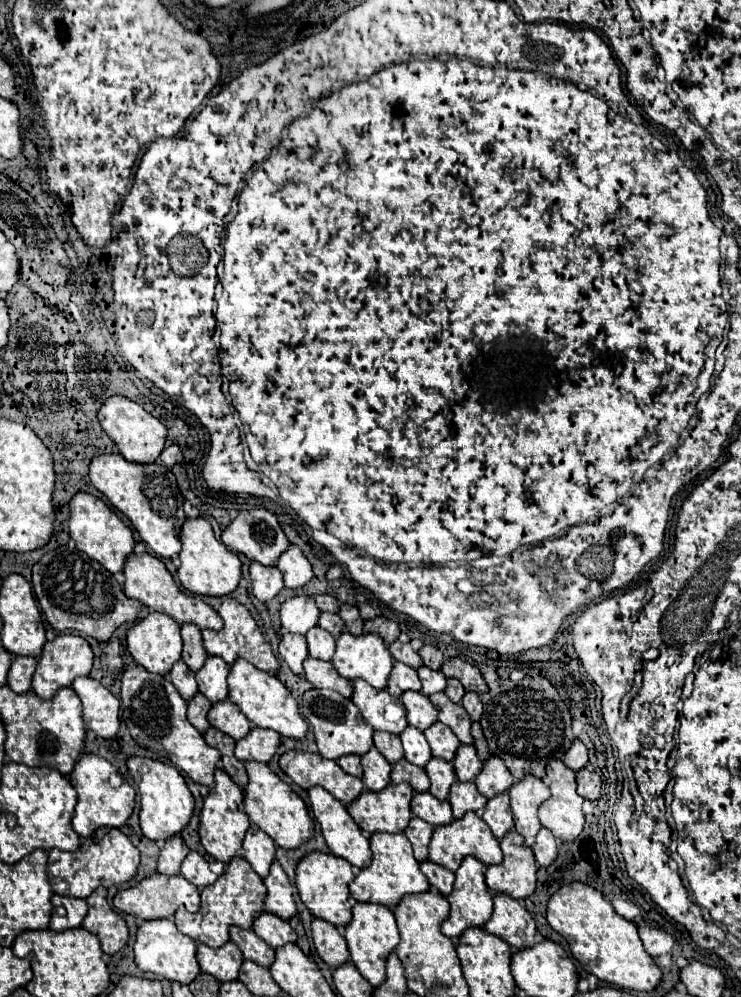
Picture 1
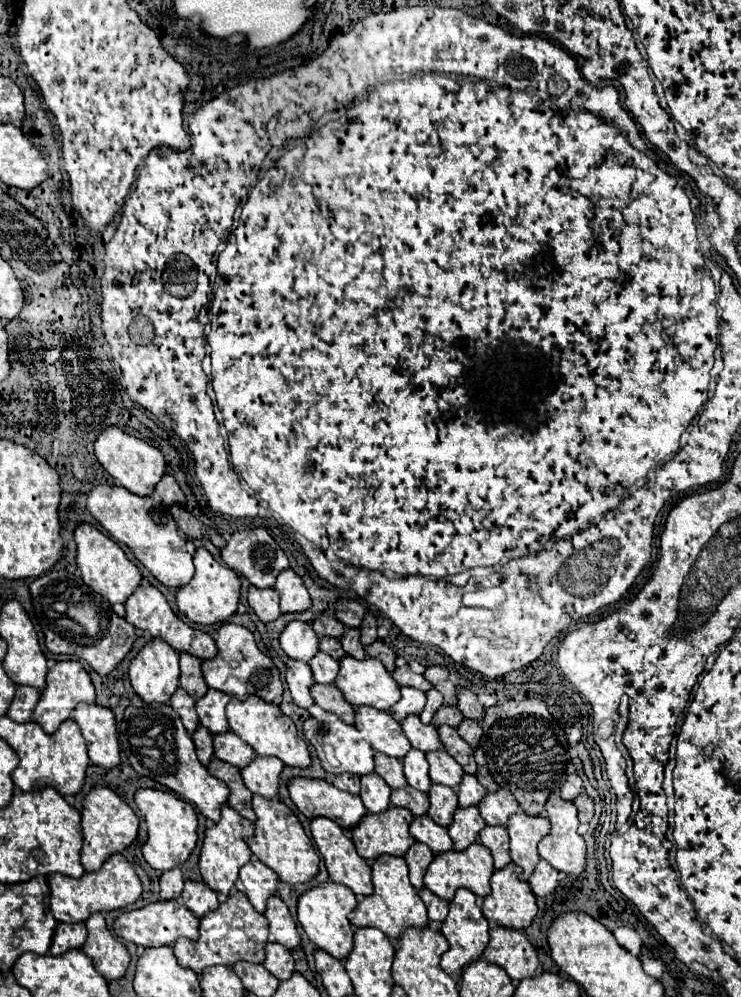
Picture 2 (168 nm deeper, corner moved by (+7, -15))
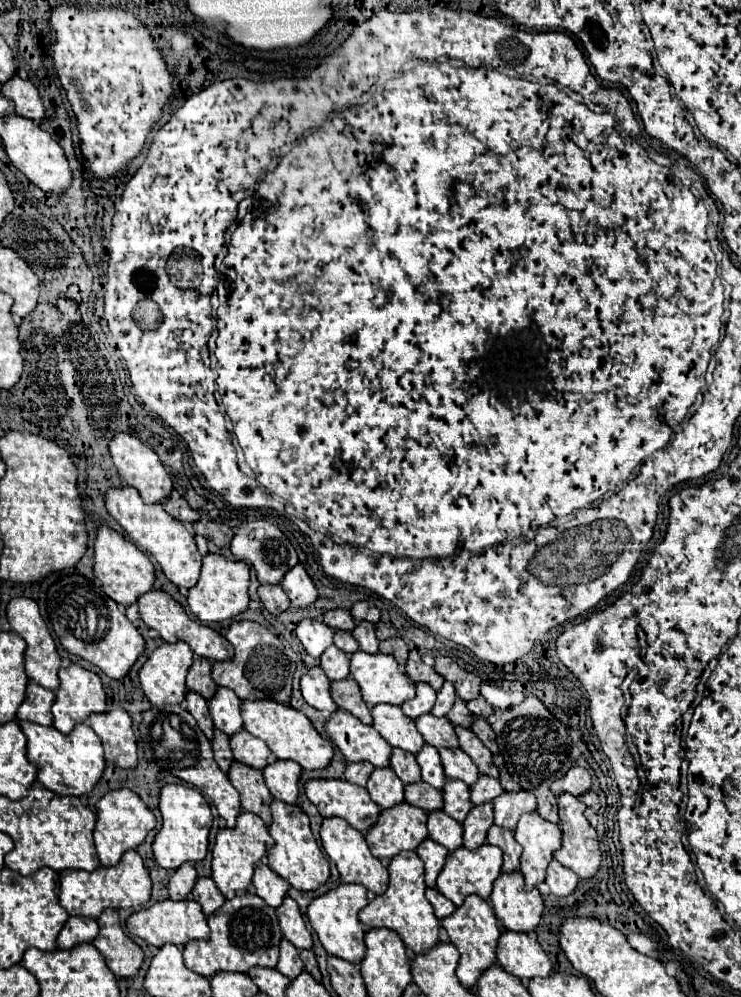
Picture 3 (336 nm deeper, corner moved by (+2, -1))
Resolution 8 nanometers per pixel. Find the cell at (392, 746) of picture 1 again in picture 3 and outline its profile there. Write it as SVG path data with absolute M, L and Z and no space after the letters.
M393 749L391 769L397 773L397 777L399 777L405 785L421 779L421 773L419 773L419 765L417 765L417 761L415 761L415 755L405 753L405 751L401 751L401 749Z

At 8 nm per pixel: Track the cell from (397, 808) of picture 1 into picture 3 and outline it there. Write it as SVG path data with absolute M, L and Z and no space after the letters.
M401 803L379 813L377 825L369 829L365 841L377 859L391 859L399 851L413 851L427 837L427 813L415 805Z

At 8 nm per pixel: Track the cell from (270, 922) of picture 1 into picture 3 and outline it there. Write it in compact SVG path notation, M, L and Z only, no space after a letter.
M283 939L281 945L279 945L279 963L277 963L277 969L283 975L287 975L289 979L297 977L297 973L303 971L303 961L299 959L299 951L287 939Z

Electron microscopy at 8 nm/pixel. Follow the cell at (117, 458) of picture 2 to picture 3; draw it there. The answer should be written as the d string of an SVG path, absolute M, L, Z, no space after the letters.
M129 433L113 435L113 439L109 441L109 453L111 453L113 463L119 471L119 475L123 477L123 481L129 487L135 487L145 503L163 503L165 497L171 493L171 487L173 487L171 475L167 473L159 455L151 447L147 447L139 437L129 435Z

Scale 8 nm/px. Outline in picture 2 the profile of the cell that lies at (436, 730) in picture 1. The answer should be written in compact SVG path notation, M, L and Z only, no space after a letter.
M444 749L426 753L426 759L430 763L430 779L432 779L432 783L440 783L440 785L448 785L452 789L458 789L464 771Z

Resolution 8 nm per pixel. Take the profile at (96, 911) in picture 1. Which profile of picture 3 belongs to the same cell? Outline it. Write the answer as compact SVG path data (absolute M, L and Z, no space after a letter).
M105 909L97 923L99 935L93 939L93 945L105 955L109 969L117 977L135 975L143 963L143 951L123 933L117 913L113 909Z

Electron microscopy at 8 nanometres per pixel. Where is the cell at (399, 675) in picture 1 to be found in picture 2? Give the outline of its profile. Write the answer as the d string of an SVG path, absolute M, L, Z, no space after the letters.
M402 687L402 697L396 703L396 707L390 709L390 715L402 723L408 715L420 715L422 709L426 705L426 695L422 691L410 689L410 687Z

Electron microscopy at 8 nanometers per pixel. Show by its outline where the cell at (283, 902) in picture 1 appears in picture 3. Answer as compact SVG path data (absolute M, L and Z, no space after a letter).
M285 897L285 901L275 909L279 925L283 935L297 947L297 949L311 949L311 933L305 927L305 921L301 917L301 911L297 903L291 897Z

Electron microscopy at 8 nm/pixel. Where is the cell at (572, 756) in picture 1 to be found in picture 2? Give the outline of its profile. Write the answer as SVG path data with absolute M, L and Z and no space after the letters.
M576 773L568 775L568 779L566 779L564 785L560 787L560 795L562 795L562 799L566 799L566 801L574 801L580 793L584 793L582 779L580 779Z

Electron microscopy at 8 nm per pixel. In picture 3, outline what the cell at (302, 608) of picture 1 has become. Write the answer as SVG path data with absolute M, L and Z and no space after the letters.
M303 619L295 627L297 639L303 643L305 651L313 657L321 657L321 653L333 643L333 629L329 629L321 619Z

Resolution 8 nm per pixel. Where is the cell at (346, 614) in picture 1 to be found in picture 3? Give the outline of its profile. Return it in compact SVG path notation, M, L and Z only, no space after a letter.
M359 621L355 625L355 629L353 629L351 635L359 641L359 645L361 645L363 651L367 651L367 653L377 653L379 651L379 641L375 637L375 625L373 623Z

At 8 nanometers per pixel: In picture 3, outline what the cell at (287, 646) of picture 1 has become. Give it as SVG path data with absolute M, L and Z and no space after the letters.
M319 665L309 667L305 671L305 675L301 677L301 693L305 697L305 701L325 713L333 713L337 709L337 705L333 703L331 695L329 695L329 679L323 673L323 669Z

